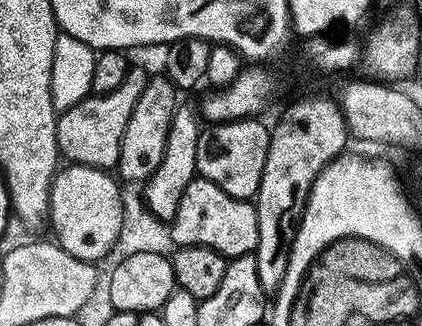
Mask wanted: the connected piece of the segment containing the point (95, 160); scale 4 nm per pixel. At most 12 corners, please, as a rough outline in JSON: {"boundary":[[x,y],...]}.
{"boundary":[[149,72],[86,96],[55,121],[60,157],[111,170]]}

